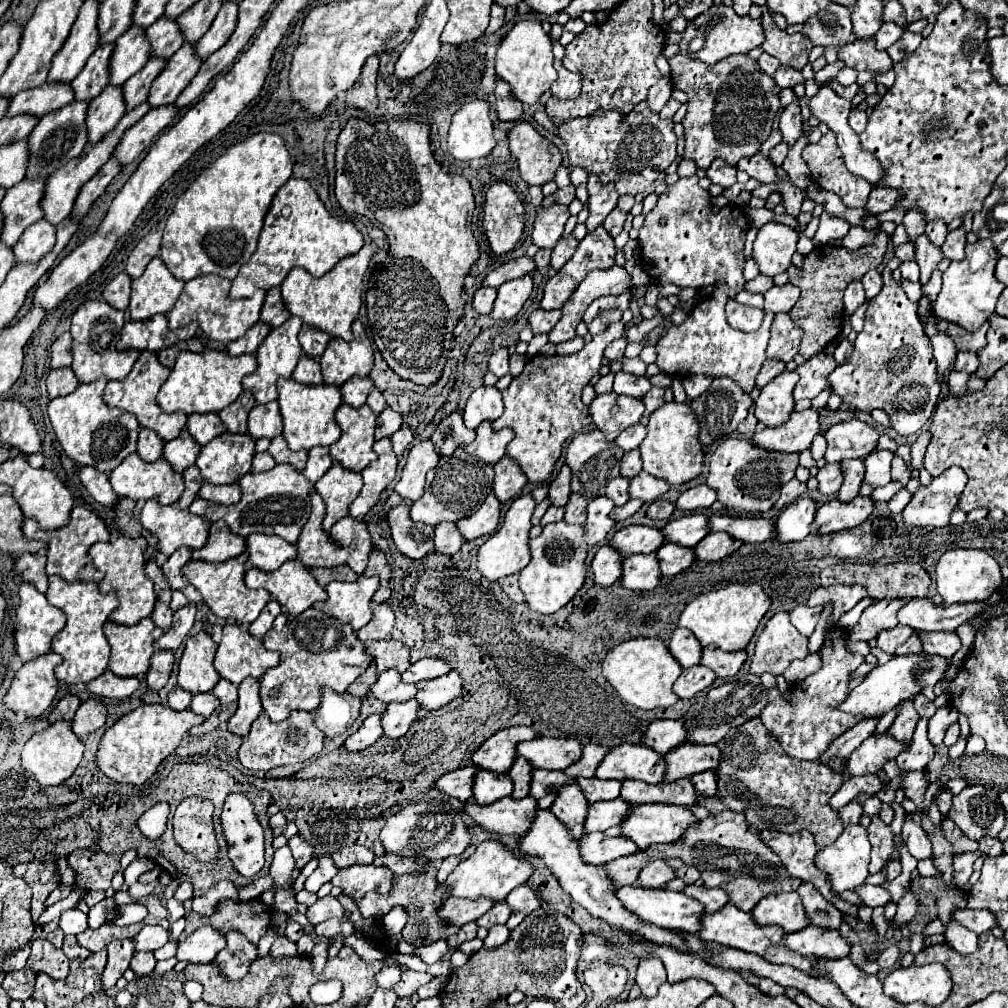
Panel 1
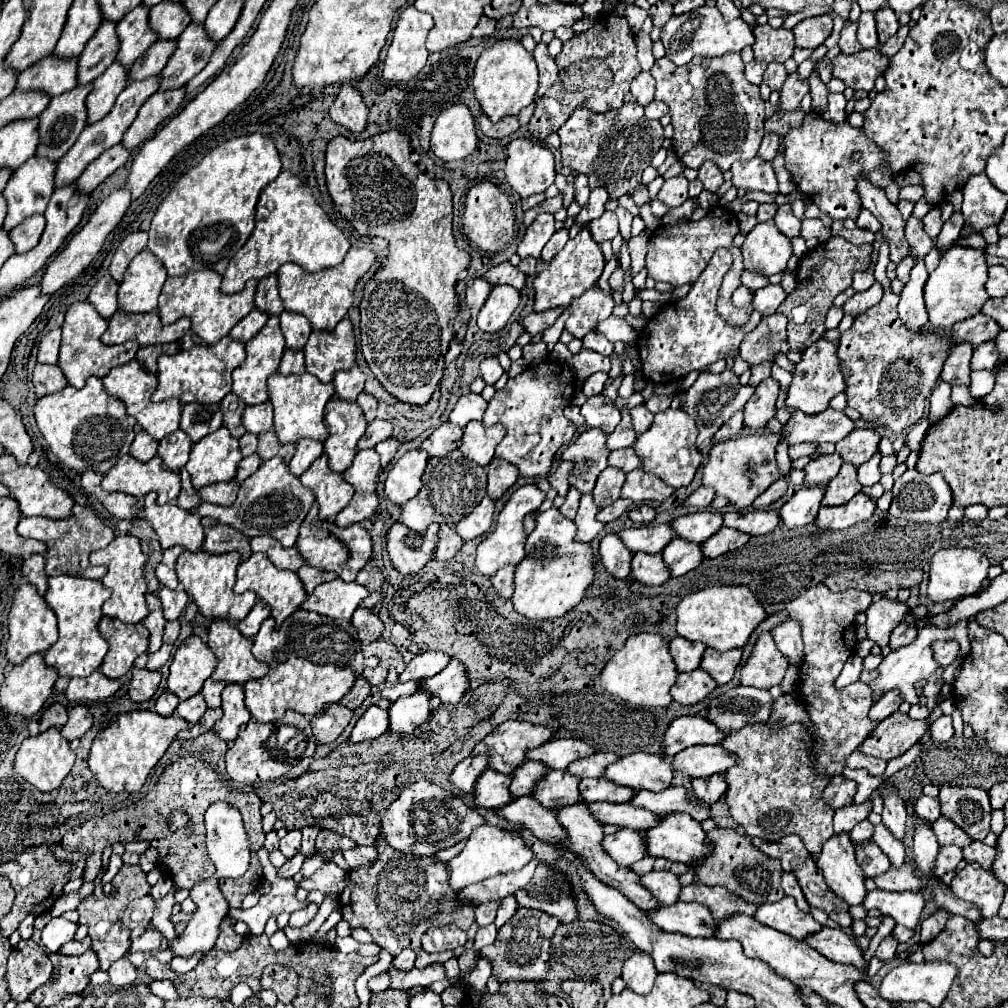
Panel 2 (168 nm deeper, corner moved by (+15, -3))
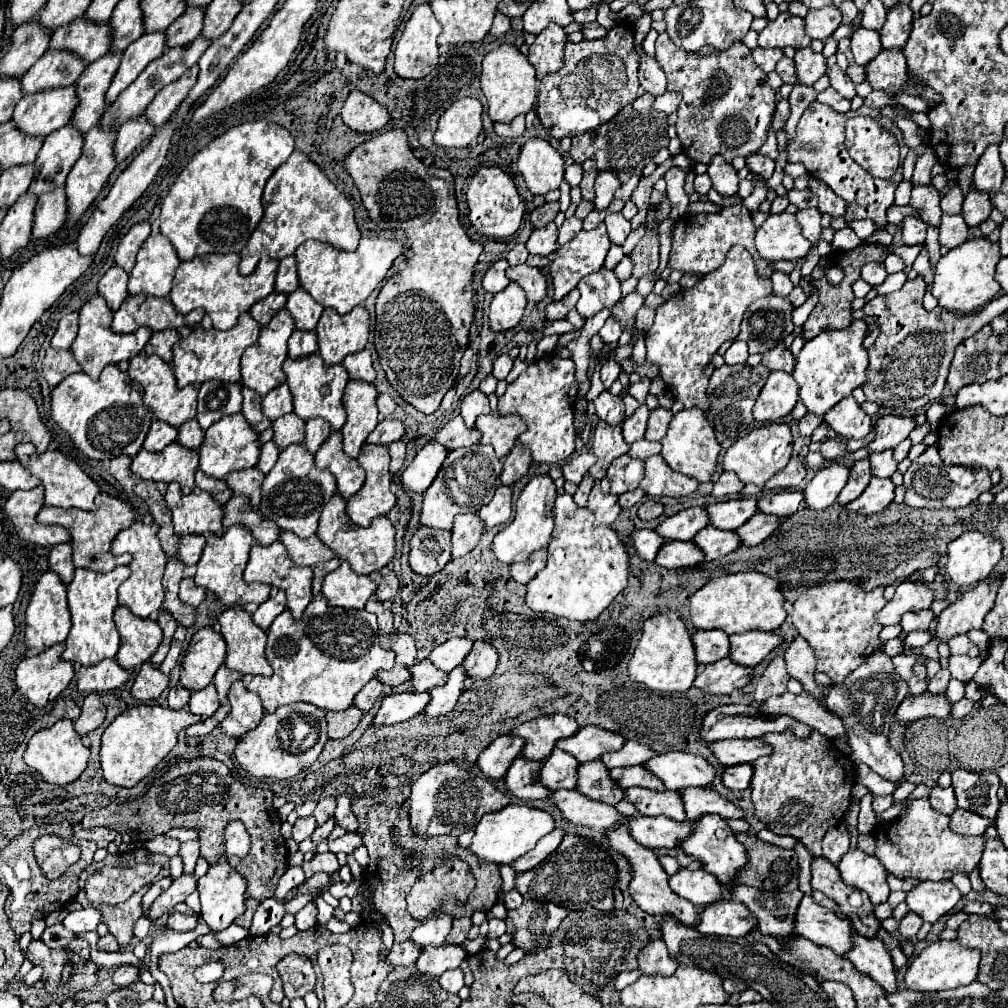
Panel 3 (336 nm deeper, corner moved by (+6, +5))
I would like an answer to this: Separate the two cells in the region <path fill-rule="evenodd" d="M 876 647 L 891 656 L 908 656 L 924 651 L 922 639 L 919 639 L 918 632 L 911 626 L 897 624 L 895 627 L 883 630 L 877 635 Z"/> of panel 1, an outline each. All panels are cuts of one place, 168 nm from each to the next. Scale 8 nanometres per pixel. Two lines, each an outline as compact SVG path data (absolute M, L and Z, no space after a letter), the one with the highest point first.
M897 624L895 627L879 632L876 638L876 647L883 652L889 653L891 656L895 656L897 646L906 642L913 634L914 630L911 626Z
M914 631L914 634L903 642L900 646L897 646L895 655L908 656L909 654L918 654L919 651L924 651L922 639L919 639L918 632Z

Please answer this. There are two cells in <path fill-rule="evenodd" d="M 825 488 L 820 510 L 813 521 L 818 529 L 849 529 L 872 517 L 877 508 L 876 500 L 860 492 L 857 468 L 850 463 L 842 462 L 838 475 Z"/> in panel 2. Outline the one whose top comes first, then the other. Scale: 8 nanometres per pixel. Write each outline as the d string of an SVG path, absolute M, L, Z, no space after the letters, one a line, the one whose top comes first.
M842 462L840 471L825 486L821 506L842 506L848 503L862 489L857 478L856 466Z
M858 492L848 503L842 506L820 506L816 514L816 527L821 530L837 531L849 529L872 517L876 510L876 500Z

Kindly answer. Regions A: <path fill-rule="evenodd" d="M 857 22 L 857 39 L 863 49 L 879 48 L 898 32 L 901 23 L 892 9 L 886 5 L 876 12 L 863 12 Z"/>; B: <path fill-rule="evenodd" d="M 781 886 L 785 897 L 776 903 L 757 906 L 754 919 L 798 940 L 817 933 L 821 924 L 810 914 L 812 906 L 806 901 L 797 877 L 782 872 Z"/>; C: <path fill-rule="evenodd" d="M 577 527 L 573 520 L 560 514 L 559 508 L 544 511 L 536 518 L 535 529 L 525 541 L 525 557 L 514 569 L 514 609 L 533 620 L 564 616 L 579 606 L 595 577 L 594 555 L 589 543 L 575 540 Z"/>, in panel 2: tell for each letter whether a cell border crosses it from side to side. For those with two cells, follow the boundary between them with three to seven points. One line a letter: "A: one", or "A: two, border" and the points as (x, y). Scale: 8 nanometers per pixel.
A: two, border (874, 12), (876, 28), (879, 43)
B: two, border (785, 896), (790, 896), (802, 910), (809, 913)
C: one

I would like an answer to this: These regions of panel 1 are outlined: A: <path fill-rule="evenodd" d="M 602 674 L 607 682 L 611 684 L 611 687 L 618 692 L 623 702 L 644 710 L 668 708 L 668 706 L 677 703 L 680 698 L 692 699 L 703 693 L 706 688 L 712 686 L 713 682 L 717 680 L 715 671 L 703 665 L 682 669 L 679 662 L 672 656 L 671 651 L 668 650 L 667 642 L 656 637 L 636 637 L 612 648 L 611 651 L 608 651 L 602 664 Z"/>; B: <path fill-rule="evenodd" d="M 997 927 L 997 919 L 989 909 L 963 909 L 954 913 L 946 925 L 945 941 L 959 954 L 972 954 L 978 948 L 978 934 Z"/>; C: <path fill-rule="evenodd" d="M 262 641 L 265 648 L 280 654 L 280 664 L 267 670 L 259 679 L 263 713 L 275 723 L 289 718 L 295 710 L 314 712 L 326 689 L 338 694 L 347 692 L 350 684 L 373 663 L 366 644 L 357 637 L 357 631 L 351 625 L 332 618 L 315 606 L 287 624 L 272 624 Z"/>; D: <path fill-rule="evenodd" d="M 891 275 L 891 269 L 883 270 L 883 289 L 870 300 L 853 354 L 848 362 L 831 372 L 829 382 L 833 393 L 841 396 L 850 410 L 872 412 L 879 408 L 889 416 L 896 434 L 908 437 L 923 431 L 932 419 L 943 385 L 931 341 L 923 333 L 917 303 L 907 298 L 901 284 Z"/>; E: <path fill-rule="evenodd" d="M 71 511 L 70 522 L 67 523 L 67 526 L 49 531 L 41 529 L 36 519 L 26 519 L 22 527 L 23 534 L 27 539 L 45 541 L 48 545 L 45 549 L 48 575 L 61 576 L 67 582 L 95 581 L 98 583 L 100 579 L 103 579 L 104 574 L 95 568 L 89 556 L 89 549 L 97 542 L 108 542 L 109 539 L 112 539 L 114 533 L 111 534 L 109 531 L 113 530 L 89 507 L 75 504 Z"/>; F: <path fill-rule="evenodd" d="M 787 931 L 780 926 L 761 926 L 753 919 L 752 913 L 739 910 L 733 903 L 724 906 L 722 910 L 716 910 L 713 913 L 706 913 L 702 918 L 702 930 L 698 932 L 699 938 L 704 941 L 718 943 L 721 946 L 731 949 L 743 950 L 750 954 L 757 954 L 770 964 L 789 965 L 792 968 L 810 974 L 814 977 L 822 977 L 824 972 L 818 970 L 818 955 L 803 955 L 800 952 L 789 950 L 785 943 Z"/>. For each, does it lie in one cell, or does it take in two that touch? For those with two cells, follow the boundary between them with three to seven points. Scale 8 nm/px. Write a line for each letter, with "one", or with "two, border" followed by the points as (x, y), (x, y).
A: two, border (682, 669), (672, 686), (674, 693), (679, 698)
B: two, border (952, 919), (965, 927), (977, 934)
C: one
D: one
E: one
F: one

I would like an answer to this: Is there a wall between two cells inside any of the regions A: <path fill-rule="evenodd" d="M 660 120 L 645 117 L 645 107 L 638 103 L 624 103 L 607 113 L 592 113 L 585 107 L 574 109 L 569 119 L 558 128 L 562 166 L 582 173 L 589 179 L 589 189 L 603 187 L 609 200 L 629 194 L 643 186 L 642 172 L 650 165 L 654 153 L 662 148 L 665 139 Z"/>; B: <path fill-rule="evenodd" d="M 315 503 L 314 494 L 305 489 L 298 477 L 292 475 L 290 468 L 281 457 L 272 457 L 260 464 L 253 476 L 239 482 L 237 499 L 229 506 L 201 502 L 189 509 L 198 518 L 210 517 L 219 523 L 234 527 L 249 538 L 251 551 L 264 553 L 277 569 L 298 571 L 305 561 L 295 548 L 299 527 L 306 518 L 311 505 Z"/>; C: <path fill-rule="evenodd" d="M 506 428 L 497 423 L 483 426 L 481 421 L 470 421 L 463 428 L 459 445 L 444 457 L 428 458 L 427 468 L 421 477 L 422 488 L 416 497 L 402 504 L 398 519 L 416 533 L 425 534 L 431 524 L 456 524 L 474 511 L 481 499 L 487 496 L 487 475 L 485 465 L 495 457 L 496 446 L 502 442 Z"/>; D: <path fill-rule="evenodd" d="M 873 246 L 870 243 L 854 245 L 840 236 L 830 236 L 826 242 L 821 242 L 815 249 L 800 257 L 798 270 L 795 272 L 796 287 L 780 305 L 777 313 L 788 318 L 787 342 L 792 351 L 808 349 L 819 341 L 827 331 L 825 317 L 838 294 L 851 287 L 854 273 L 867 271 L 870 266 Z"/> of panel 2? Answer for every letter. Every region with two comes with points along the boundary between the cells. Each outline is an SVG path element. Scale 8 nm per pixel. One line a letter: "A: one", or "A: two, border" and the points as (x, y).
A: one
B: two, border (249, 538), (259, 534), (266, 534), (272, 536), (286, 547), (294, 547)
C: two, border (456, 448), (470, 459), (483, 467)
D: one

